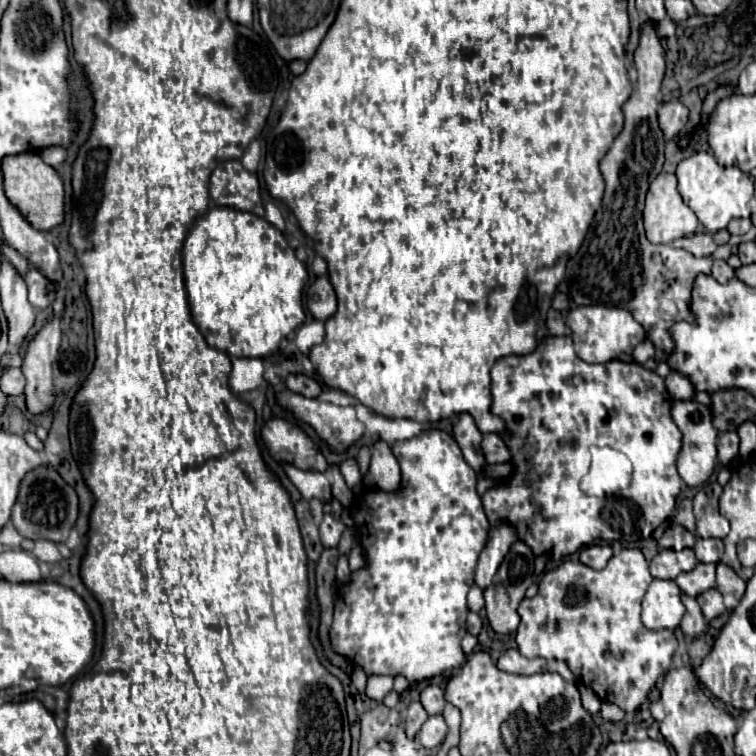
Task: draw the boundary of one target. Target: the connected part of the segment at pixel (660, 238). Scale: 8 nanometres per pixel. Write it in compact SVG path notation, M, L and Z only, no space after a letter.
M658 174L648 192L646 192L646 206L644 206L644 228L646 228L646 238L652 244L670 244L676 238L690 236L696 232L698 218L696 214L684 204L680 192L676 190L676 176L674 174Z

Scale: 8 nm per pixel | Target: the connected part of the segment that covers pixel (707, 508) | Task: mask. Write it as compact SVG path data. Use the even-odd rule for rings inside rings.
M718 482L704 484L694 496L696 514L696 536L700 538L726 538L730 532L728 520L718 510L722 486Z

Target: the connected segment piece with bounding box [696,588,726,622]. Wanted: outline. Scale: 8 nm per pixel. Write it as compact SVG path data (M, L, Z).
M712 588L710 592L704 592L702 596L698 596L696 598L698 600L698 604L700 604L700 608L702 608L702 612L704 612L704 618L710 622L712 618L716 618L716 616L720 616L726 608L724 608L724 602L722 602L722 594L716 590L716 588Z

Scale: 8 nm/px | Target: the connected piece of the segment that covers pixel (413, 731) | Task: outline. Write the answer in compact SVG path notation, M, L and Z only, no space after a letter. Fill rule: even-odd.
M412 702L412 704L408 706L408 710L406 710L406 736L408 736L408 738L416 738L418 730L420 730L422 724L426 722L426 718L428 718L428 714L426 714L426 710L422 708L422 704L420 704L420 702Z

